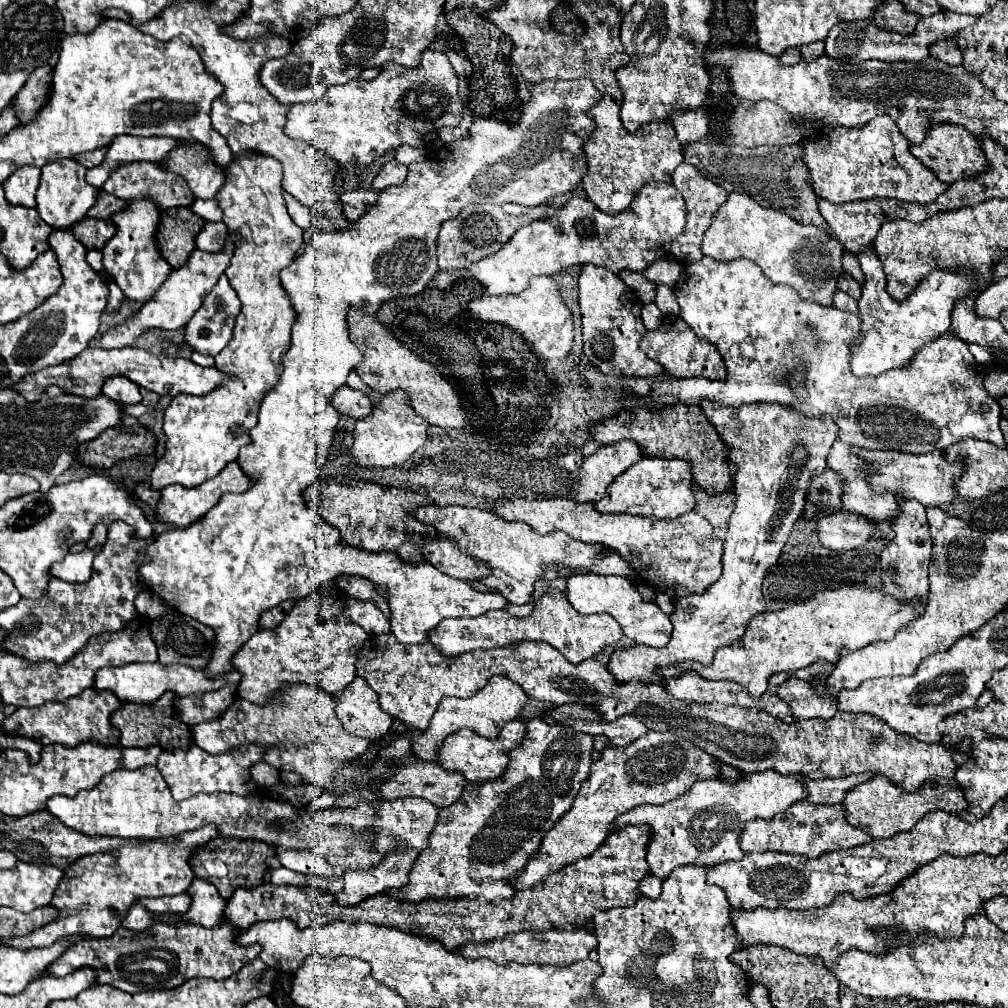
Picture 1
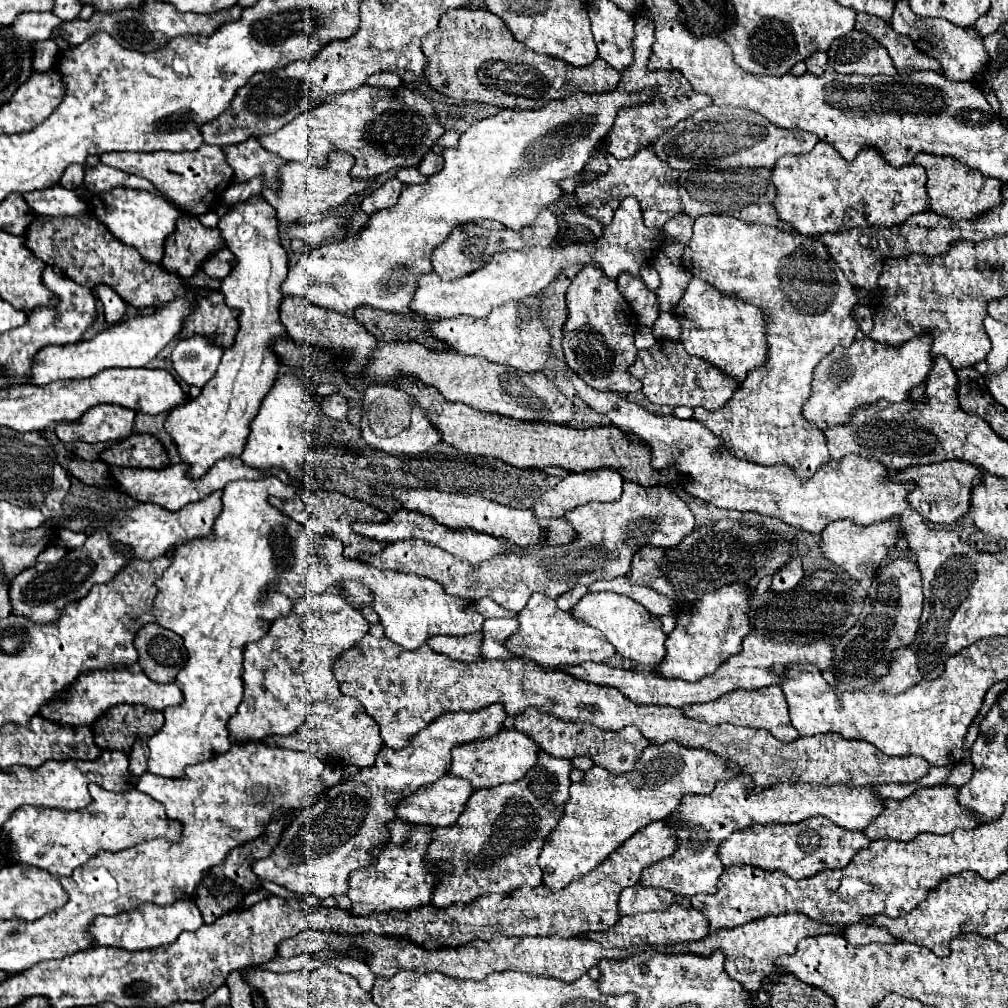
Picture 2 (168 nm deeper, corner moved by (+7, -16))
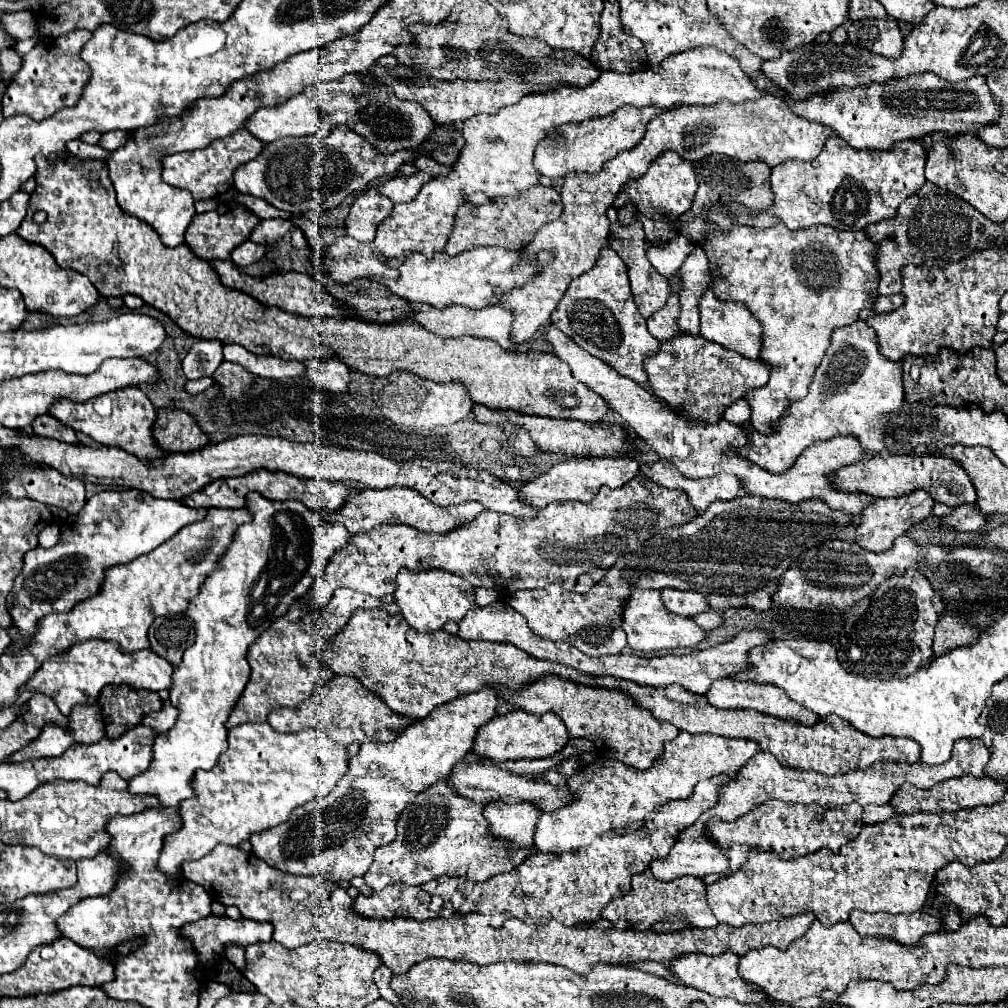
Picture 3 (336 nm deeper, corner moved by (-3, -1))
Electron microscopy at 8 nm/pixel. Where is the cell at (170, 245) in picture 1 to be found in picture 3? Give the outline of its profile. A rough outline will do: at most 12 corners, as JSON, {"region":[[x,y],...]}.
{"region":[[229,201],[193,217],[185,245],[203,261],[229,259],[259,223]]}

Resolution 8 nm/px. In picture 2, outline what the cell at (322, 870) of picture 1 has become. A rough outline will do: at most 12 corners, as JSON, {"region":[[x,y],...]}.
{"region":[[503,704],[447,712],[329,788],[255,876],[317,898],[377,862],[397,804],[497,734]]}

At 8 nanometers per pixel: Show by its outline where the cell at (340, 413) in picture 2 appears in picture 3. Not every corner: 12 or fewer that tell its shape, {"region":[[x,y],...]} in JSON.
{"region":[[335,359],[307,361],[309,379],[331,393],[349,387]]}

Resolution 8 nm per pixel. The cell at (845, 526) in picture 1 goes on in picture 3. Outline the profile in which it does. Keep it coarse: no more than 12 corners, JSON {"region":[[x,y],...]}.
{"region":[[917,489],[867,505],[855,543],[887,551],[935,501]]}

